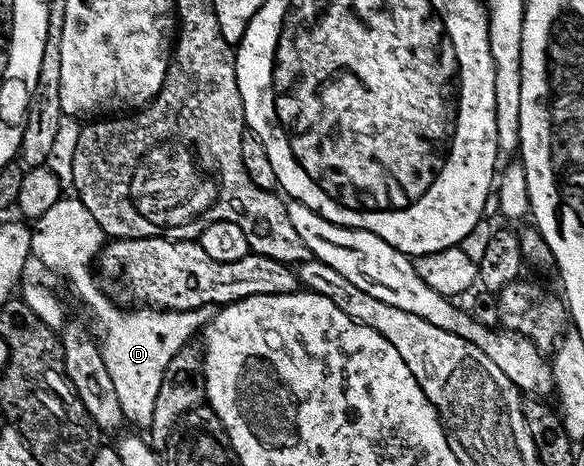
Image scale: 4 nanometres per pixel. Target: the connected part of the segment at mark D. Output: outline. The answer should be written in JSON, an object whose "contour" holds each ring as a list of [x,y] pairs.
{"contour":[[[63,196],[59,202],[41,215],[32,223],[30,232],[32,234],[30,255],[36,258],[53,272],[57,272],[73,284],[78,296],[87,304],[88,308],[97,316],[98,320],[106,327],[105,336],[101,338],[104,362],[107,365],[107,372],[111,376],[111,382],[118,391],[119,404],[123,407],[125,419],[141,427],[148,429],[154,418],[154,408],[156,395],[165,377],[167,366],[170,365],[171,358],[186,347],[195,332],[203,330],[206,325],[215,320],[221,306],[217,303],[204,303],[203,306],[195,310],[171,311],[169,309],[158,309],[152,306],[139,306],[133,312],[116,312],[112,302],[100,292],[93,279],[91,279],[91,262],[96,261],[100,251],[104,248],[107,237],[101,230],[98,222],[92,217],[91,212],[83,206],[83,202],[76,196]]]}

